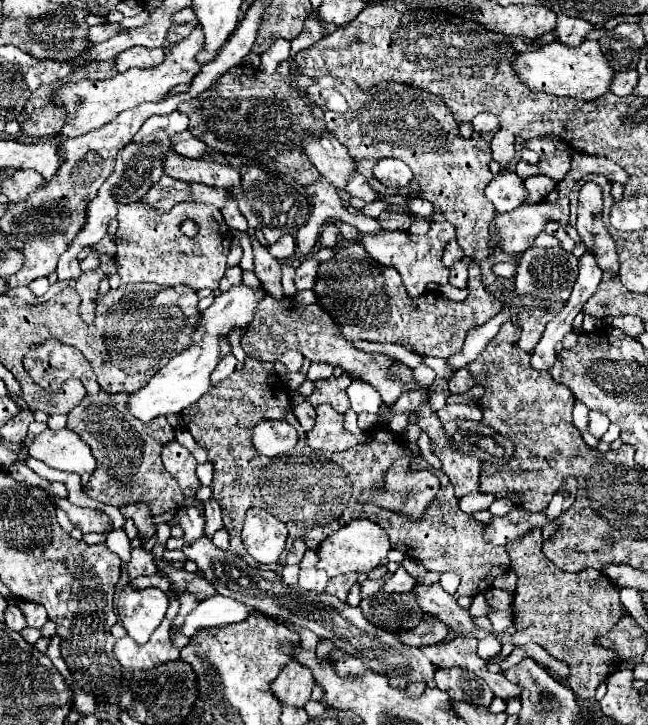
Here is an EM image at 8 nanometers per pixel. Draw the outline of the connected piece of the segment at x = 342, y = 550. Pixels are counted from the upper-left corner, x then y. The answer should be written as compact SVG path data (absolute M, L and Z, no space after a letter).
M352 519L348 525L340 527L336 533L332 533L320 543L318 569L324 569L328 577L336 577L344 573L368 575L372 569L378 567L378 563L386 557L388 551L390 551L390 539L378 523L370 519Z

